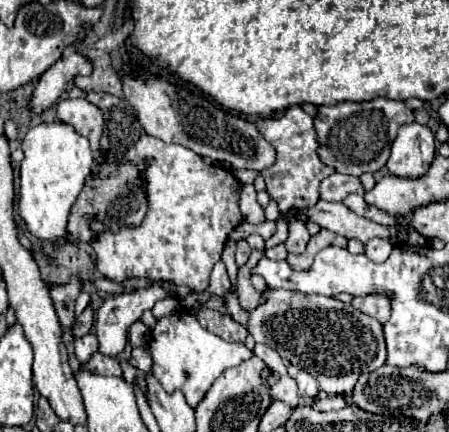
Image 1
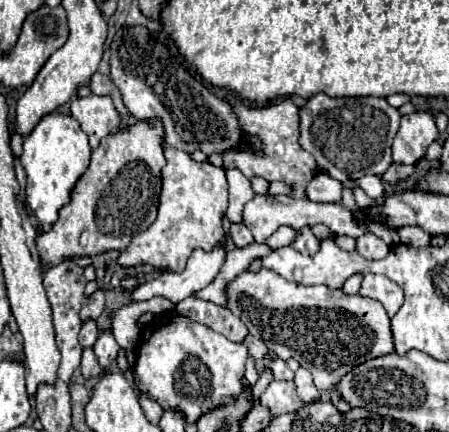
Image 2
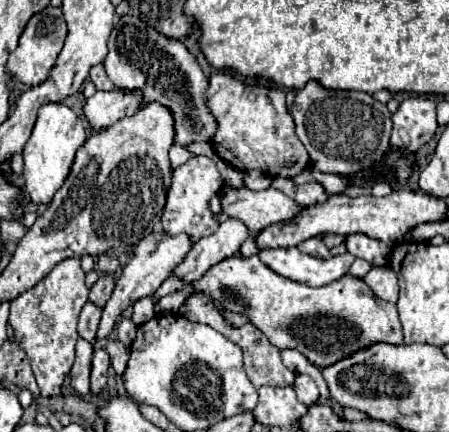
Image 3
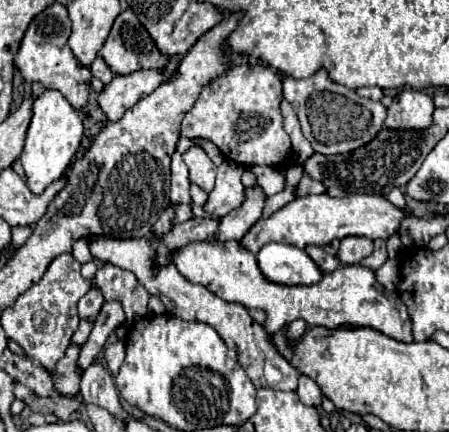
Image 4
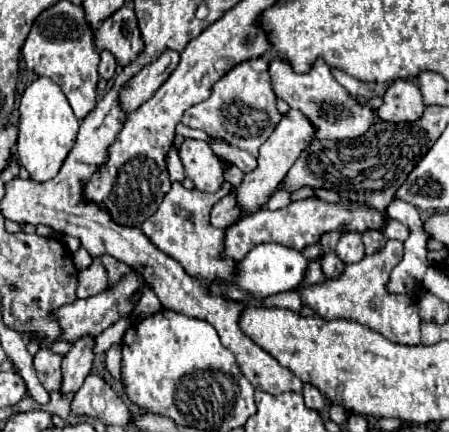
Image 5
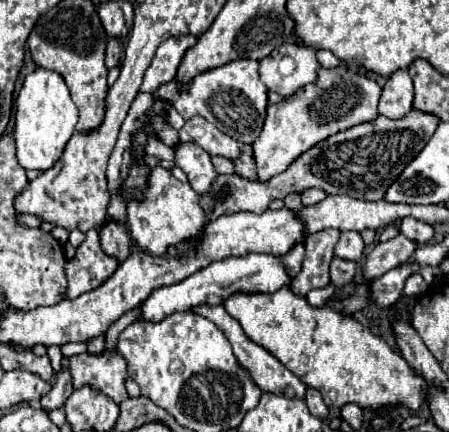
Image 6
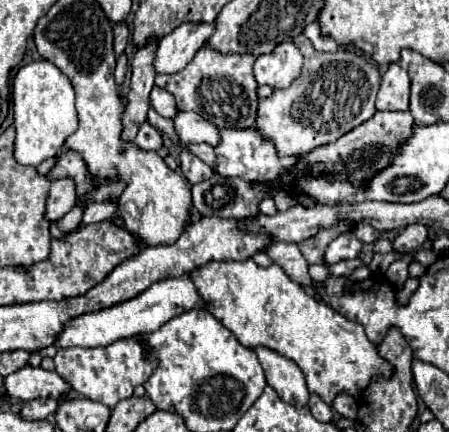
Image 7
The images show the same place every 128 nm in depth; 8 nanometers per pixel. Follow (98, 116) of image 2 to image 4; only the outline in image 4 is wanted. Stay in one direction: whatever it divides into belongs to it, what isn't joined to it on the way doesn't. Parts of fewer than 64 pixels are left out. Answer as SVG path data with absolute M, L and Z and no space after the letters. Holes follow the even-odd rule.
M134 72L132 76L114 76L98 96L98 106L108 122L116 122L138 100L154 92L162 84L160 72Z

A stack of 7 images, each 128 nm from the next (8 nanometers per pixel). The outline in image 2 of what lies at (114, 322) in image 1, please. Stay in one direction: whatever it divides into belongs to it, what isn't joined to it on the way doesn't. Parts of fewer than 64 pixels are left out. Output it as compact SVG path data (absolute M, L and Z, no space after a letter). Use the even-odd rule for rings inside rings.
M214 248L212 252L196 250L190 256L182 274L164 272L156 280L140 284L136 290L130 292L130 302L144 302L154 296L162 296L178 304L180 300L194 296L198 290L206 288L218 276L224 258L226 258L224 248ZM104 330L102 336L100 336L100 338L96 340L96 344L94 344L96 358L98 358L98 362L100 362L104 368L108 368L112 360L116 360L118 350L120 350L120 346L118 346L118 342L114 340L112 330Z

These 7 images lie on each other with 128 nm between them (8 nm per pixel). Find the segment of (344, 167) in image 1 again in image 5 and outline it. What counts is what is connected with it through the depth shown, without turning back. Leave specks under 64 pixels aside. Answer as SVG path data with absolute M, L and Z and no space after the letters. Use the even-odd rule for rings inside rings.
M272 60L270 62L270 76L272 76L272 88L278 98L290 104L290 108L300 110L310 124L314 126L314 138L316 140L346 140L346 138L358 138L368 132L368 128L376 122L378 112L370 108L368 104L360 104L344 86L336 82L332 76L328 64L324 60L316 60L312 70L308 74L296 74L292 72L288 62Z

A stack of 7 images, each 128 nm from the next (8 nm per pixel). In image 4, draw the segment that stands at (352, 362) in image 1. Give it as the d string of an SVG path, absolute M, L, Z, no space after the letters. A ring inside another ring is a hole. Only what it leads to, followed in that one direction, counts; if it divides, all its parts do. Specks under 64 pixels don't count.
M194 242L186 248L172 254L172 262L176 264L178 272L192 284L202 284L216 296L226 302L242 304L244 308L258 308L266 312L264 330L268 336L274 336L294 320L304 320L308 328L328 328L336 330L342 326L352 328L374 328L388 338L410 342L410 320L404 308L404 302L398 294L386 292L374 278L370 268L362 266L340 266L338 270L326 274L320 284L312 286L286 286L270 282L262 270L258 268L256 256L248 252L244 246L236 242L216 244L216 242Z

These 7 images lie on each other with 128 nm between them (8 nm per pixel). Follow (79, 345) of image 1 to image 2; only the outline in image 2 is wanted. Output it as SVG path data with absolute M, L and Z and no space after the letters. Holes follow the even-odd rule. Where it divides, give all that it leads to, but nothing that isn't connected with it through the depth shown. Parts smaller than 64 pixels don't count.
M94 320L84 322L84 324L82 324L82 330L80 330L80 334L78 334L78 342L80 342L80 346L82 346L82 348L90 348L90 346L94 346L96 338L98 338L96 322L94 322Z

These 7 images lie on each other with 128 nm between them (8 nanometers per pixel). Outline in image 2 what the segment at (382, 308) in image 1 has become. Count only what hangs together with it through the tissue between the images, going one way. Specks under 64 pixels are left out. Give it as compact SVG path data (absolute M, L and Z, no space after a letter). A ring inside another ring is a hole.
M380 274L364 276L362 288L360 288L358 294L362 298L378 300L384 306L384 310L388 312L388 316L394 316L404 302L402 288L398 284L394 284L392 280L388 280L386 276L380 276Z

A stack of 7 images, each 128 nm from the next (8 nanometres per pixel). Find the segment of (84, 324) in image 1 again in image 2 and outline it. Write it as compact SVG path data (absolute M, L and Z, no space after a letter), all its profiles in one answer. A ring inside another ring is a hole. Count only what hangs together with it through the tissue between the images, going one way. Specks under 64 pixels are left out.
M96 290L90 298L86 298L86 302L82 304L82 310L80 310L80 320L86 322L86 320L96 320L104 310L104 294L102 290Z

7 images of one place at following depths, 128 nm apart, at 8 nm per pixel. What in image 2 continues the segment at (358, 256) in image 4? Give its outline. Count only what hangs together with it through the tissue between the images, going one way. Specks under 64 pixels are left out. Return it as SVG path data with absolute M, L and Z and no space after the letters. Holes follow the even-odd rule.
M366 232L364 236L360 236L356 240L356 250L368 260L382 260L390 252L390 248L384 244L384 240L380 240L378 236L374 236L370 232Z

